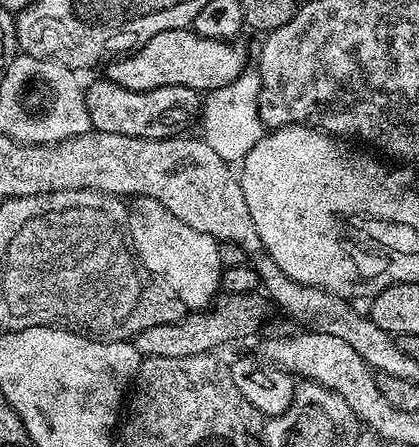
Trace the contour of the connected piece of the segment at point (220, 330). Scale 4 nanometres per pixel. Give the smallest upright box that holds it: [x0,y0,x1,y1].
[132,293,272,358]

